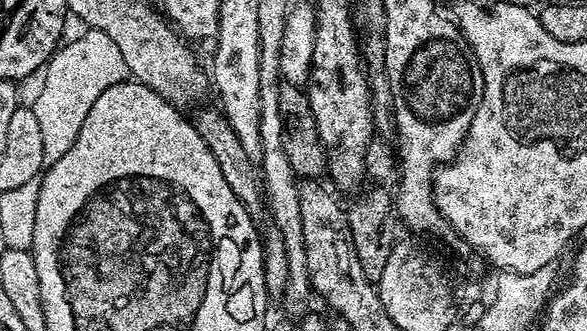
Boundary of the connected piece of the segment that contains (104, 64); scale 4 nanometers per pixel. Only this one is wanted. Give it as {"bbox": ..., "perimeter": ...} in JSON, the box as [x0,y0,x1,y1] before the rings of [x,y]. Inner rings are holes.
{"bbox":[32,29,130,165],"perimeter":[[[86,29],[83,32],[83,35],[76,36],[71,43],[63,42],[55,51],[41,76],[43,77],[42,88],[39,89],[38,96],[32,100],[36,121],[40,124],[40,134],[44,140],[44,164],[46,165],[60,161],[60,157],[64,157],[64,153],[72,149],[80,133],[80,125],[84,125],[84,117],[88,117],[88,109],[92,109],[96,97],[100,97],[104,89],[112,89],[112,85],[127,82],[130,75],[128,65],[124,65],[124,56],[121,55],[120,49],[116,49],[116,41],[112,41],[108,33],[93,29]]]}

